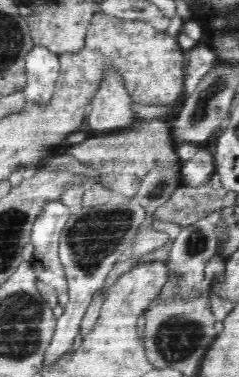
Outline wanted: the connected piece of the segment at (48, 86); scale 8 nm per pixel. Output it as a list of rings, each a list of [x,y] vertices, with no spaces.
[[[34,45],[26,55],[25,72],[27,84],[23,91],[26,100],[46,104],[52,98],[60,74],[58,54],[44,46]]]

